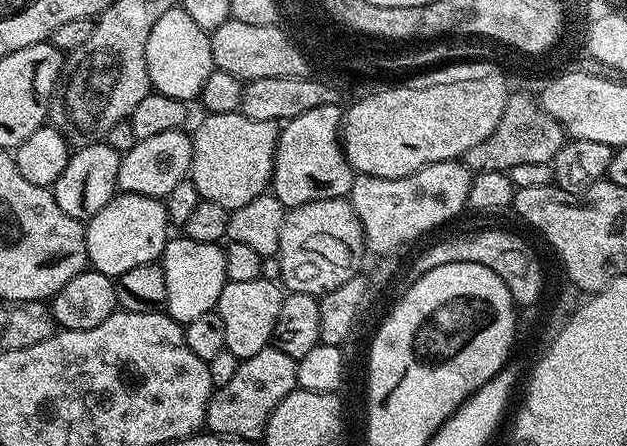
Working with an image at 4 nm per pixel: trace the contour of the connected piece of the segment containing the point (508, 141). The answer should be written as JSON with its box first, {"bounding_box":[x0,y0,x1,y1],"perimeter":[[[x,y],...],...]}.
{"bounding_box":[463,93,566,173],"perimeter":[[[513,93],[503,109],[503,117],[499,117],[499,125],[495,125],[495,133],[479,141],[479,145],[471,145],[463,162],[473,173],[508,173],[515,165],[552,164],[566,141],[565,131],[541,108],[536,98],[528,99],[525,95]]]}

